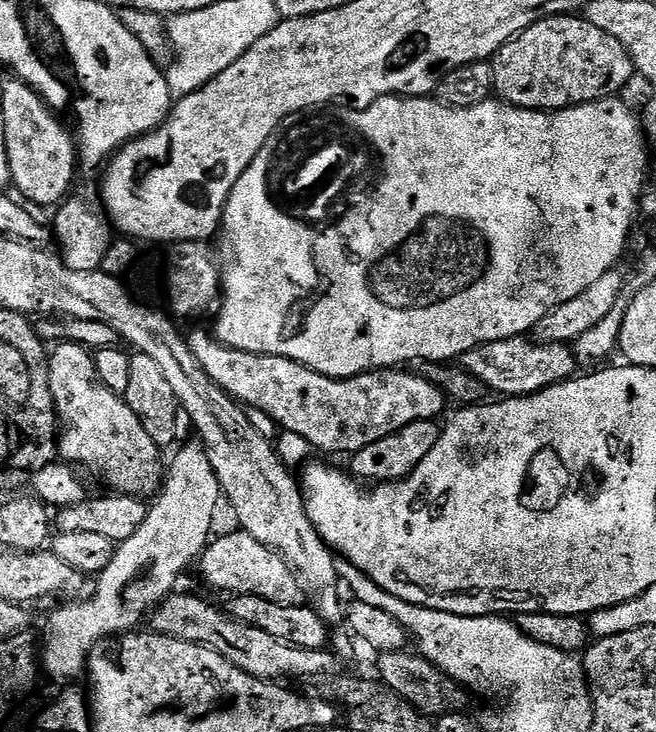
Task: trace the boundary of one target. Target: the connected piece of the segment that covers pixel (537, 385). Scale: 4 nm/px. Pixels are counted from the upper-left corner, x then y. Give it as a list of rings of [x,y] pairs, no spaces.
[[[528,338],[479,344],[474,350],[459,357],[458,364],[474,378],[478,378],[478,381],[484,383],[493,393],[501,392],[499,395],[504,398],[533,396],[543,388],[573,379],[578,372],[575,351],[569,345],[542,344]]]

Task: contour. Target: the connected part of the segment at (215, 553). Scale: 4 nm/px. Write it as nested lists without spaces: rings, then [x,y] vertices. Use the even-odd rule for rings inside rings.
[[[241,530],[218,536],[209,543],[198,560],[198,568],[200,564],[200,572],[210,587],[227,594],[257,596],[279,604],[301,603],[300,581],[278,553]]]

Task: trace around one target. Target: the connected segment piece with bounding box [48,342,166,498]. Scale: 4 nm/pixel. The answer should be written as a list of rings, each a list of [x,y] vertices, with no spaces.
[[[60,342],[51,349],[48,364],[49,392],[53,396],[53,406],[56,407],[58,417],[59,459],[77,469],[85,468],[93,472],[102,483],[112,487],[109,489],[113,493],[139,498],[155,497],[166,475],[165,461],[160,461],[161,445],[156,444],[150,434],[146,434],[146,426],[142,426],[138,414],[130,410],[123,395],[110,391],[98,378],[93,353],[81,344]]]

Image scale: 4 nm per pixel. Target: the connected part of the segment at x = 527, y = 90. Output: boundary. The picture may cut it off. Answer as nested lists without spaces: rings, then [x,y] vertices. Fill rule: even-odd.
[[[576,14],[549,16],[537,24],[531,24],[525,32],[519,32],[514,39],[503,44],[495,56],[491,57],[490,63],[495,95],[516,108],[559,110],[571,108],[573,104],[607,100],[620,94],[634,77],[632,56],[622,42],[606,34],[606,31],[598,30]]]

